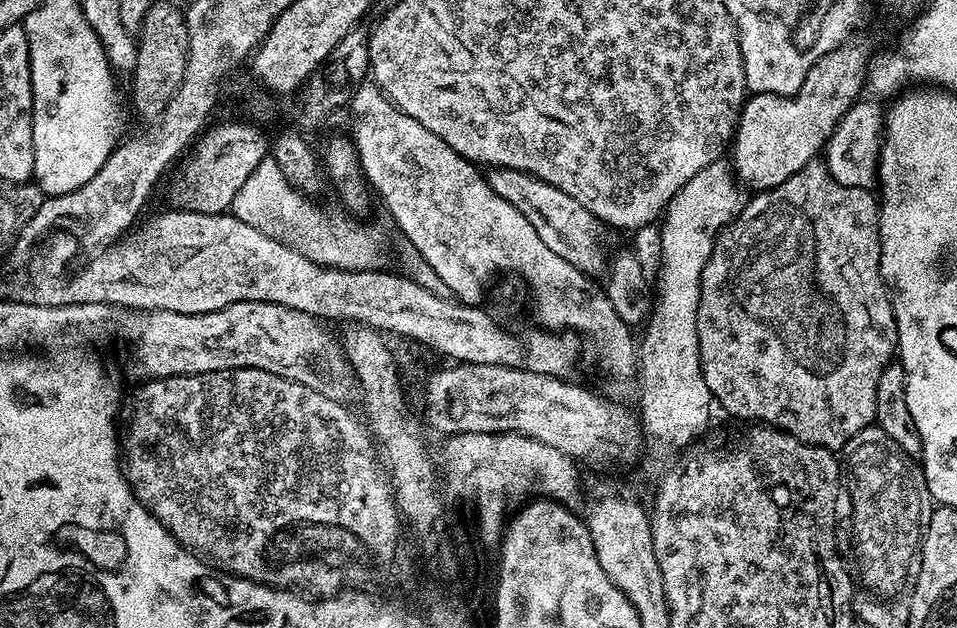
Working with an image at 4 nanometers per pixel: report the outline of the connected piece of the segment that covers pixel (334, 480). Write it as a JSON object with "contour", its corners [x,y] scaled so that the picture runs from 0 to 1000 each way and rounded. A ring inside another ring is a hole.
{"contour":[[[237,586],[231,592],[212,592],[206,599],[169,599],[166,602],[156,604],[142,624],[142,632],[138,637],[138,664],[134,669],[134,683],[131,685],[130,694],[127,693],[127,744],[131,758],[134,760],[134,771],[138,777],[138,785],[146,795],[146,801],[159,817],[159,823],[164,828],[170,839],[175,841],[193,873],[200,876],[202,881],[208,882],[214,893],[220,895],[226,900],[228,895],[228,879],[238,879],[242,882],[242,889],[234,889],[232,885],[232,895],[234,895],[234,903],[242,901],[243,917],[252,917],[255,924],[264,924],[268,917],[274,917],[274,873],[276,873],[276,863],[278,863],[278,854],[286,844],[286,841],[293,841],[295,834],[303,831],[303,828],[334,828],[334,831],[349,831],[349,834],[359,834],[359,838],[366,838],[368,844],[372,844],[389,873],[401,877],[402,881],[409,881],[410,874],[413,871],[414,865],[414,823],[413,817],[415,814],[414,799],[411,795],[411,782],[408,779],[406,769],[402,764],[402,760],[397,760],[397,748],[393,742],[393,723],[389,717],[391,712],[390,696],[387,693],[386,685],[377,670],[372,670],[370,664],[367,662],[363,654],[365,653],[361,645],[355,643],[352,637],[346,637],[341,634],[341,627],[332,627],[332,621],[324,621],[320,615],[316,615],[311,608],[303,608],[299,602],[295,602],[290,596],[282,596],[278,589],[270,589],[269,586]],[[249,812],[255,812],[257,822],[253,828],[253,838],[249,838],[251,844],[242,844],[242,815],[249,815]],[[230,847],[236,847],[236,863],[232,860],[232,876],[230,876]]]}

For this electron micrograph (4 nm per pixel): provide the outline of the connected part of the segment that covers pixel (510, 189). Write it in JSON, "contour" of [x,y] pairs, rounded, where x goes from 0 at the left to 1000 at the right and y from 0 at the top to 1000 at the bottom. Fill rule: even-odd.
{"contour":[[[525,268],[509,275],[510,295],[533,328],[537,328],[548,342],[550,354],[562,366],[562,379],[583,404],[583,411],[591,411],[596,424],[615,436],[630,435],[633,427],[633,408],[631,414],[631,389],[627,384],[628,352],[623,349],[612,328],[600,322],[596,309],[587,309],[579,296],[572,293],[569,287],[563,287],[552,274],[542,274],[536,268]],[[631,427],[631,428],[630,428]]]}

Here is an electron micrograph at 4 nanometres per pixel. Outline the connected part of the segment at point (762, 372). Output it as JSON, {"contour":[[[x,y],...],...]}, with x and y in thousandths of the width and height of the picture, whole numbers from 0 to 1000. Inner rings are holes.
{"contour":[[[850,258],[834,271],[812,299],[794,303],[783,317],[769,349],[758,361],[748,379],[748,390],[734,430],[731,444],[731,486],[727,502],[729,557],[734,596],[745,639],[761,650],[765,662],[777,672],[793,672],[813,682],[839,701],[841,707],[856,707],[866,717],[881,715],[886,701],[901,683],[908,680],[915,666],[915,623],[922,589],[933,578],[938,561],[936,533],[936,494],[930,460],[920,435],[920,326],[916,314],[906,299],[880,296],[865,275],[865,263]]]}

